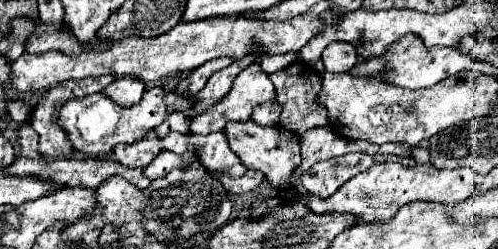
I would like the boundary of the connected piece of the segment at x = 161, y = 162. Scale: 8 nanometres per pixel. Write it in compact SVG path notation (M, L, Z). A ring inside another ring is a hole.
M162 151L162 153L154 159L154 163L150 163L150 165L146 167L144 173L146 173L148 179L158 179L158 177L168 175L168 173L170 173L172 169L176 169L176 167L186 169L186 167L190 167L194 161L196 161L196 159L194 159L194 153L176 155L176 153L170 153L170 151Z

